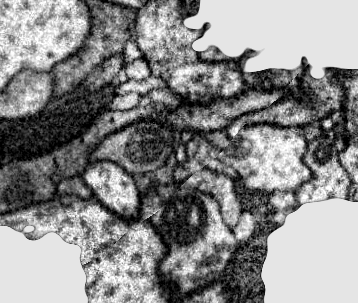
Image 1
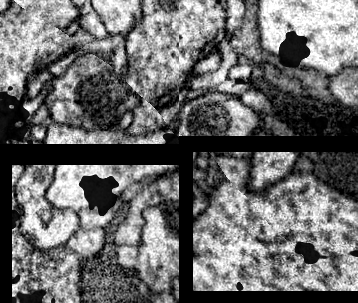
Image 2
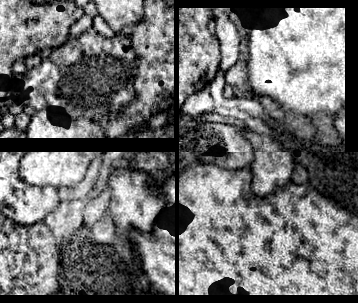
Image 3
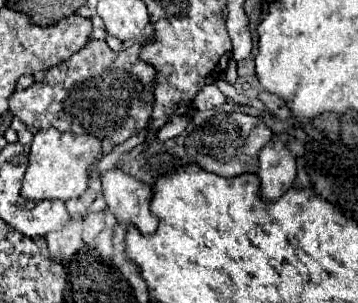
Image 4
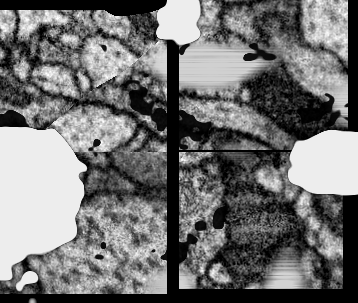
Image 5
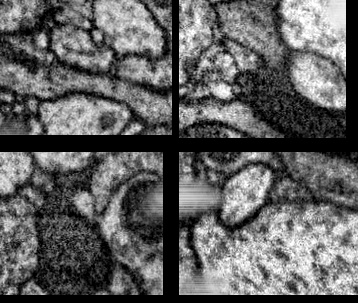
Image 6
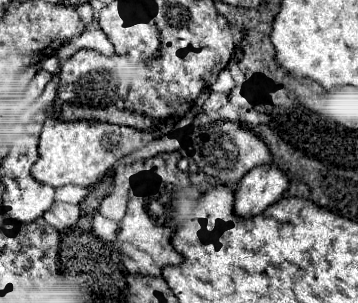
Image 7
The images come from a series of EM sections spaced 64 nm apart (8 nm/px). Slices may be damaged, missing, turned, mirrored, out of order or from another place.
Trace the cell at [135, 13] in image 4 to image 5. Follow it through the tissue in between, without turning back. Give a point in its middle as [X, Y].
[113, 68]

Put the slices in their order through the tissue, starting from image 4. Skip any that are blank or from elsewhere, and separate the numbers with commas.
4, 3, 2, 7, 1, 6, 5

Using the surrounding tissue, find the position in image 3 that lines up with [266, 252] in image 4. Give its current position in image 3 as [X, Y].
[265, 243]

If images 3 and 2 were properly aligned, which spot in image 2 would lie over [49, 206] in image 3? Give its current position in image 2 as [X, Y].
[74, 236]

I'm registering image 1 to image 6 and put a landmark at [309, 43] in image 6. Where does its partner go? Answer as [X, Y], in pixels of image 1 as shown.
[44, 49]

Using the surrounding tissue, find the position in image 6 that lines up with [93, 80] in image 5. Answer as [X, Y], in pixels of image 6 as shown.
[108, 43]

